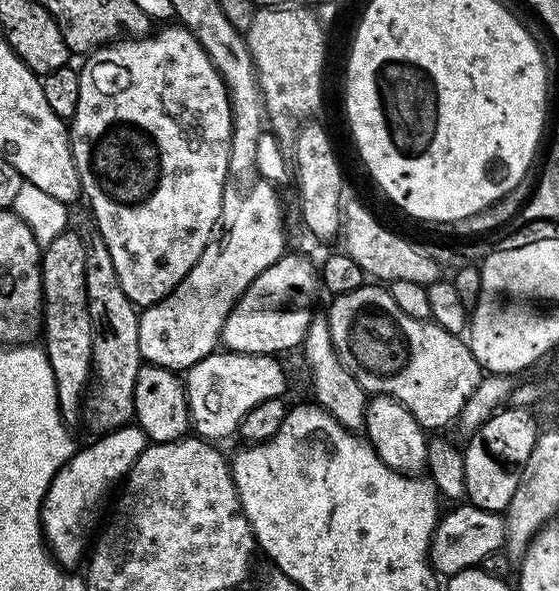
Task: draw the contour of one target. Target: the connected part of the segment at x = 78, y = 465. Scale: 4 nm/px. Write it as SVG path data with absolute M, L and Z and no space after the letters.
M136 423L110 429L97 438L98 441L91 442L86 449L78 448L72 459L55 475L55 479L51 479L45 502L41 505L41 533L45 536L53 560L62 567L77 567L73 565L80 561L82 564L91 541L89 529L98 528L97 516L101 513L101 504L109 488L127 476L129 468L139 455L143 455L147 444L145 433Z

